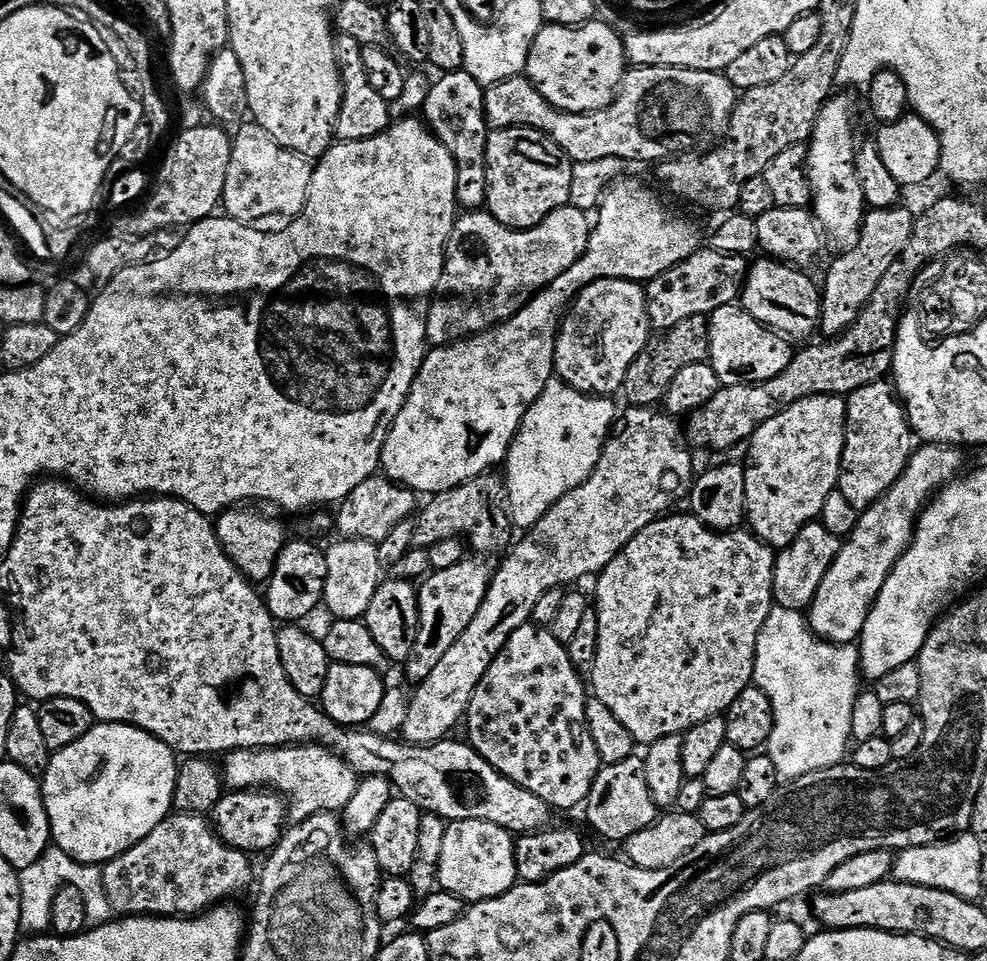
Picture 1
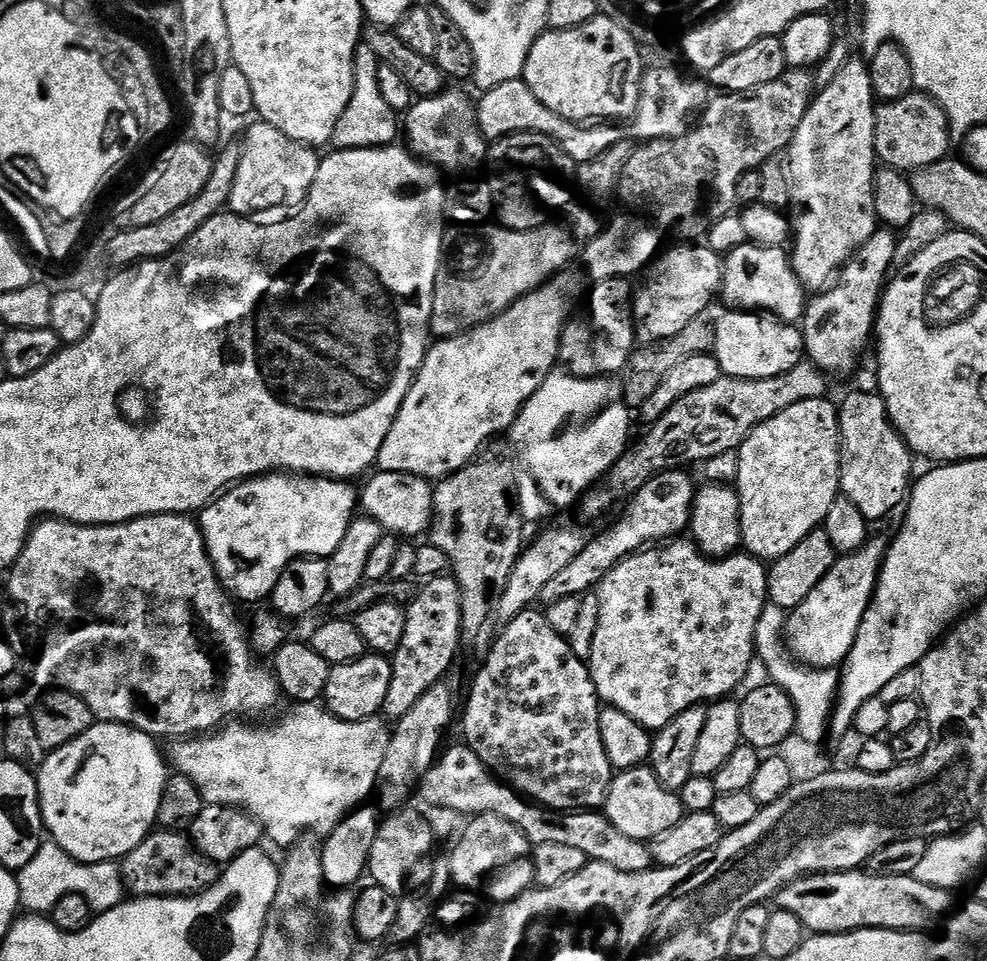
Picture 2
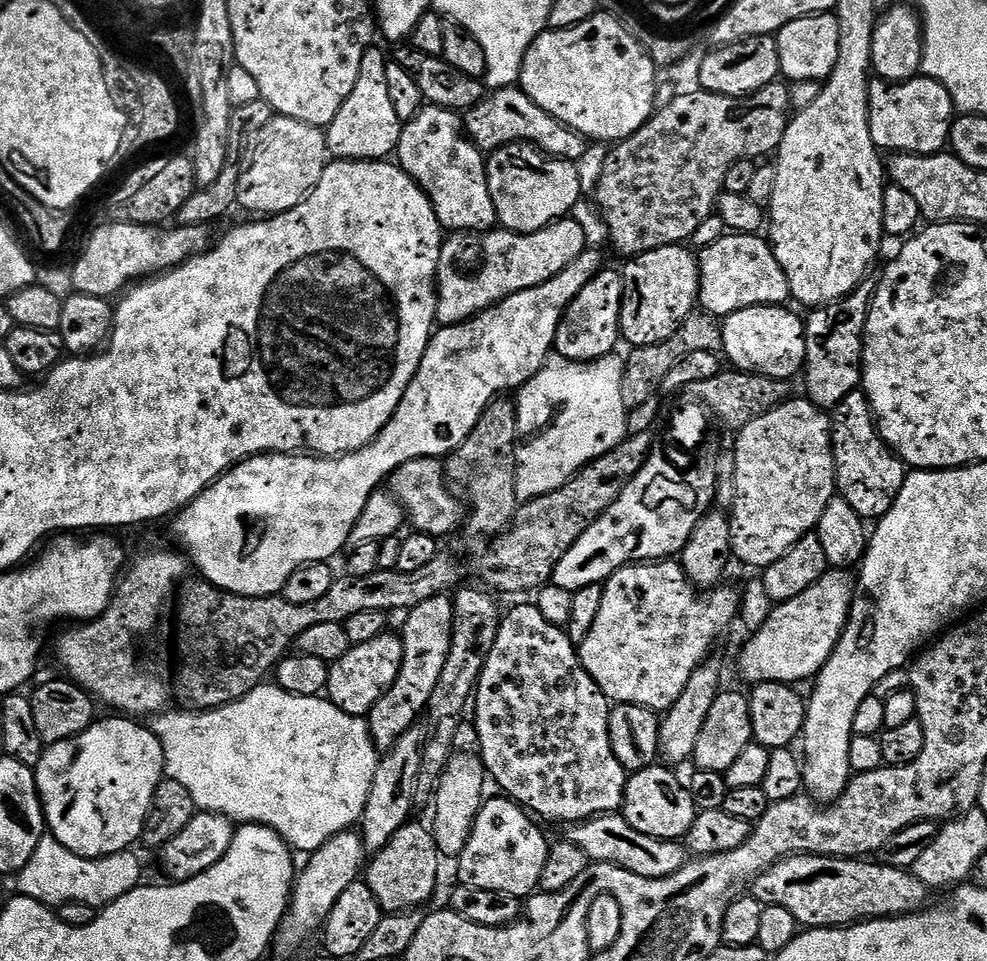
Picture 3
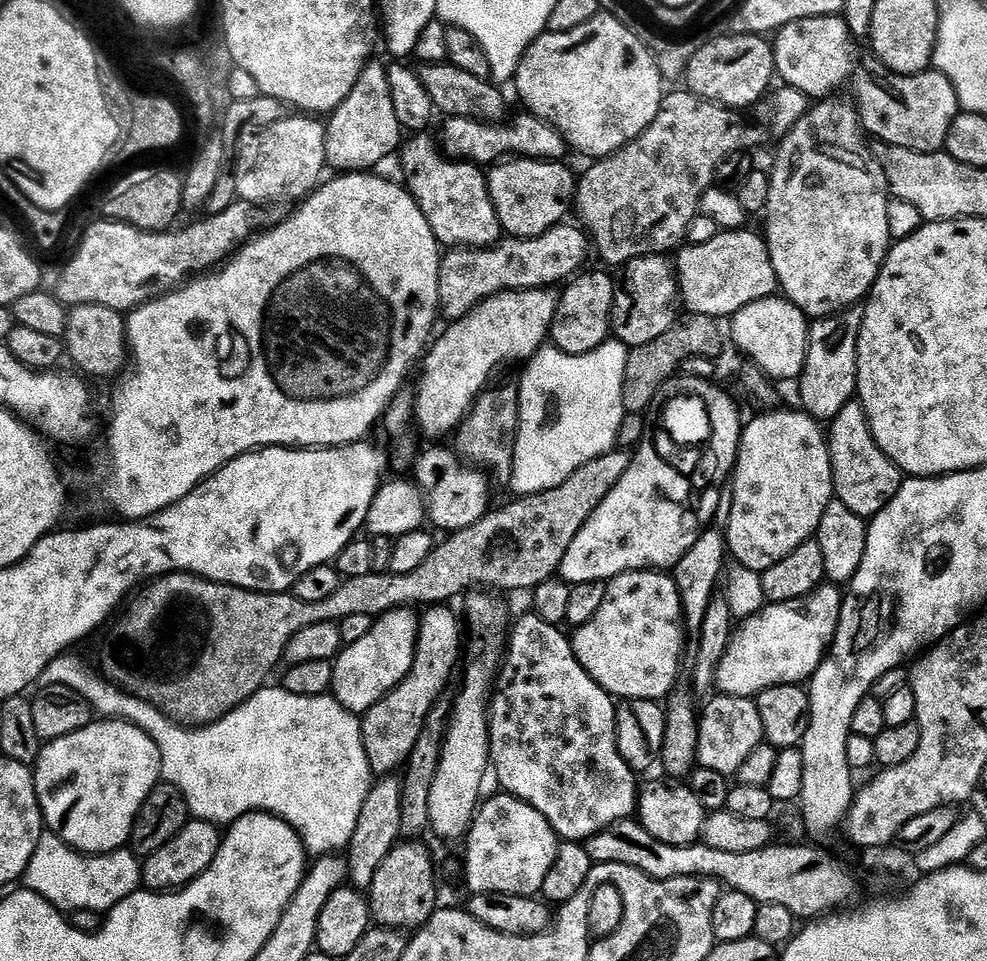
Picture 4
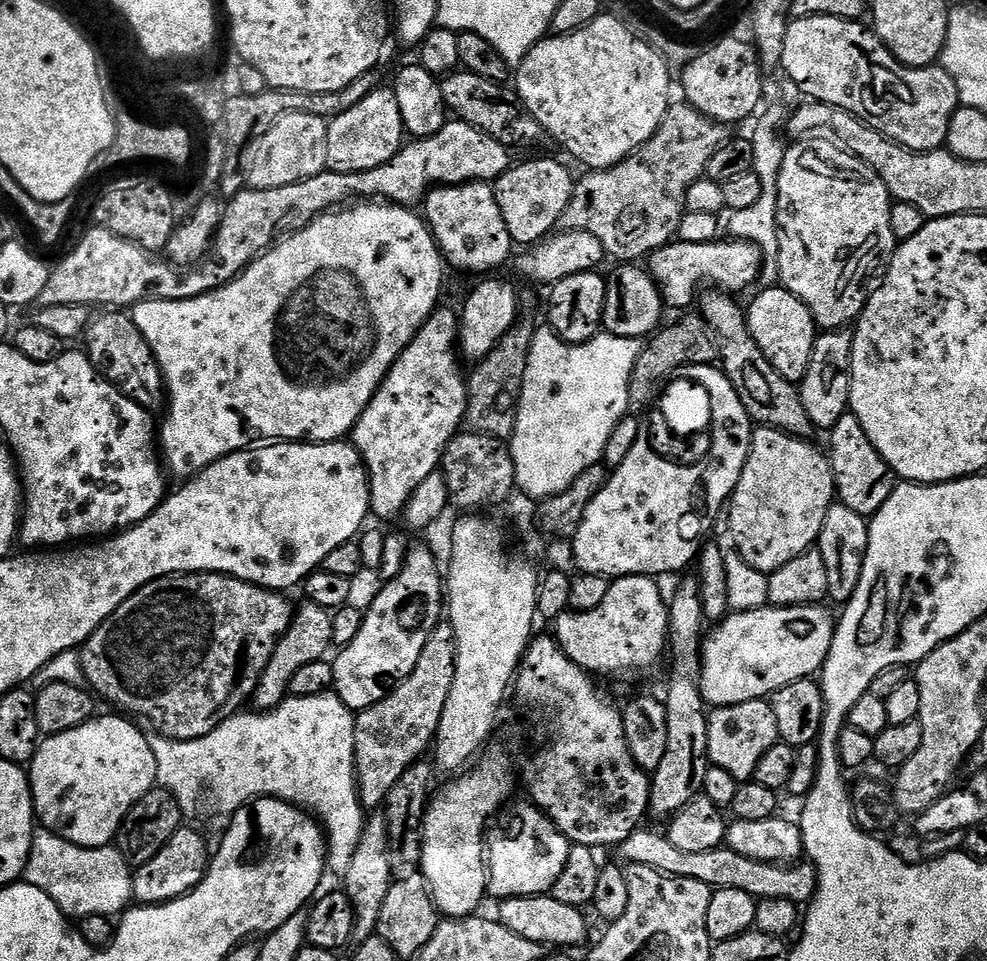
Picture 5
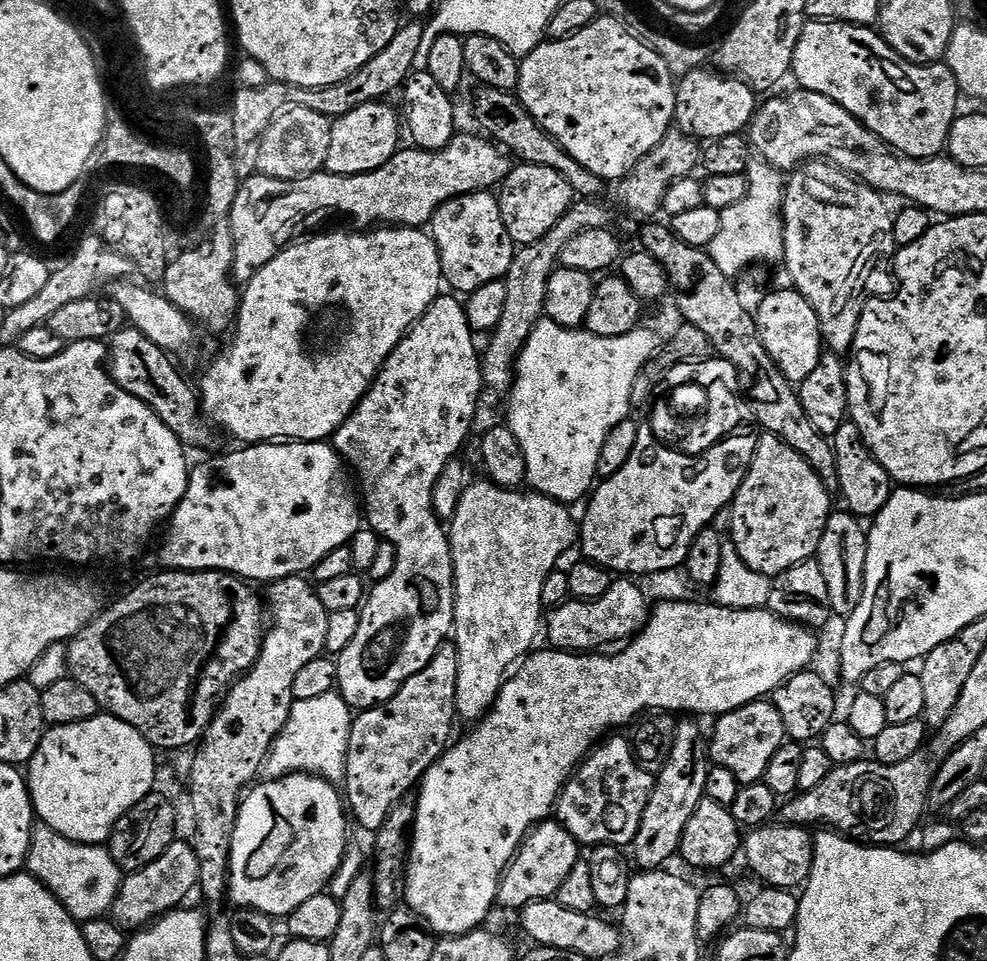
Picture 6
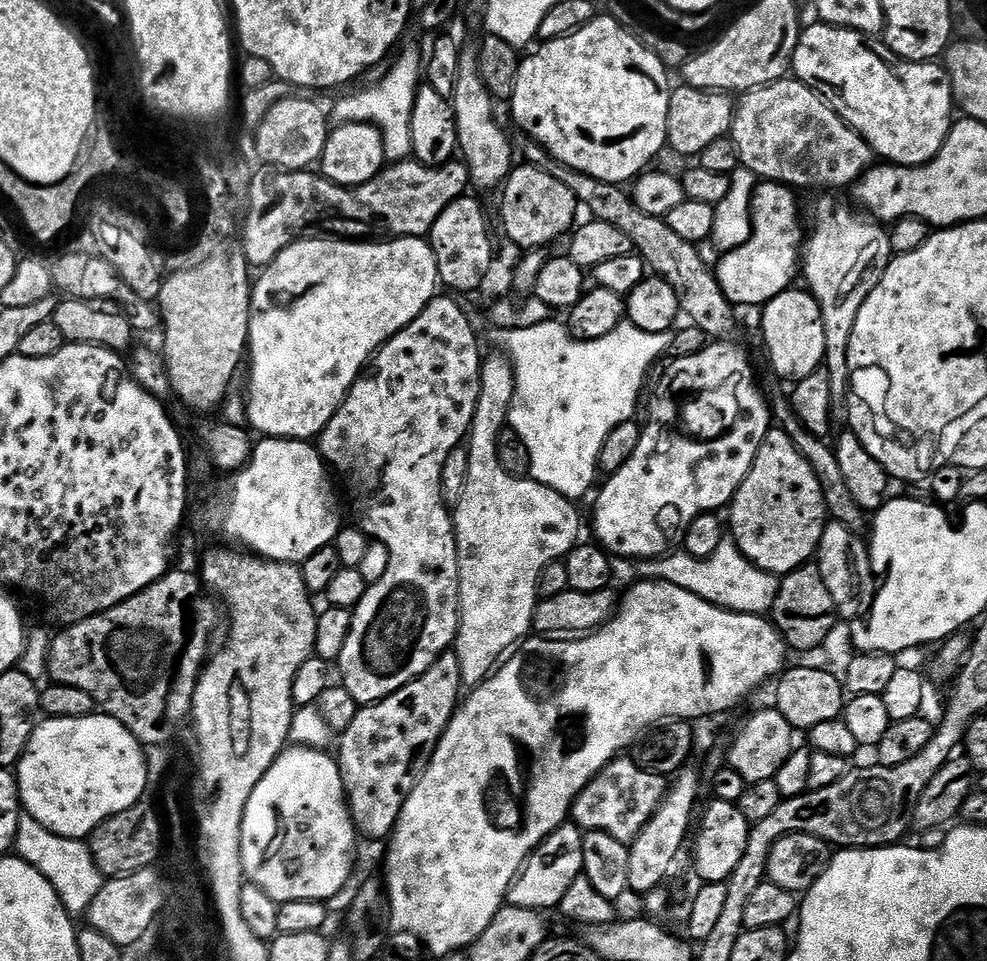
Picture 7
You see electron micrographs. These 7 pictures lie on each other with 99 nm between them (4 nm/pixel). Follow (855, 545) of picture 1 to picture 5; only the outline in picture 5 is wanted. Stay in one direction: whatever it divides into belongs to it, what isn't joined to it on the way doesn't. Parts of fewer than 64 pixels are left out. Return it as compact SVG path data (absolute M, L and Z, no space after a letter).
M807 604L806 606L794 606L793 608L774 608L766 607L758 610L750 610L749 612L732 612L724 617L715 625L716 628L707 633L702 641L702 651L700 654L700 693L704 699L705 705L712 708L721 708L722 706L734 706L742 702L750 702L751 700L763 700L771 697L772 693L782 690L782 686L790 686L790 682L798 682L799 680L807 680L815 677L821 671L828 657L828 651L832 645L832 635L836 632L836 624L834 616L824 609L820 604Z

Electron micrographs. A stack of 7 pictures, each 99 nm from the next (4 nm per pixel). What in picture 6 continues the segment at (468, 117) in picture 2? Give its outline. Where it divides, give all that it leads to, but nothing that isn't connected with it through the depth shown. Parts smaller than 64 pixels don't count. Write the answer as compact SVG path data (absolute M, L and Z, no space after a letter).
M491 191L471 192L443 204L432 216L430 235L440 255L443 283L456 294L471 294L490 282L503 281L517 250L506 234L500 201Z

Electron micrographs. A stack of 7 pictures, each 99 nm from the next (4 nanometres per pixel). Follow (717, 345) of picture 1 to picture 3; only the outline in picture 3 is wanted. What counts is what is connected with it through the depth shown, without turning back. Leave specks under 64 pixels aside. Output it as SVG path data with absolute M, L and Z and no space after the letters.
M763 304L746 310L738 310L734 314L723 317L724 351L723 355L733 369L757 376L769 376L775 380L793 379L792 375L799 373L804 366L806 358L806 334L804 333L804 320L796 312L791 312L791 307Z

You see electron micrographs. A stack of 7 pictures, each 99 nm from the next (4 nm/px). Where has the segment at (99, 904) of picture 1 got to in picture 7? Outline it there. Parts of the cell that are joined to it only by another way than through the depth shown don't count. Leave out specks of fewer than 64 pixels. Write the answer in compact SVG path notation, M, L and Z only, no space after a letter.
M27 814L21 815L18 822L14 852L20 859L34 866L34 870L38 870L38 874L42 874L46 882L50 882L50 886L54 886L62 906L72 918L83 917L87 913L90 902L98 898L98 890L102 890L106 879L98 870L92 852L84 840L62 838L46 830L42 822L38 822L33 816Z

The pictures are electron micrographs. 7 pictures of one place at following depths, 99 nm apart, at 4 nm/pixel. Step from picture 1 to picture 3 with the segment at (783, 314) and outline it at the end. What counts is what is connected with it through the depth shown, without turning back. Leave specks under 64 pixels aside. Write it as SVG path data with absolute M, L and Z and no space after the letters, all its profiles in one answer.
M729 234L718 238L714 246L699 249L700 299L699 307L707 315L723 318L738 310L746 310L763 304L784 306L789 303L790 293L786 274L774 258L772 245L763 235L741 236Z

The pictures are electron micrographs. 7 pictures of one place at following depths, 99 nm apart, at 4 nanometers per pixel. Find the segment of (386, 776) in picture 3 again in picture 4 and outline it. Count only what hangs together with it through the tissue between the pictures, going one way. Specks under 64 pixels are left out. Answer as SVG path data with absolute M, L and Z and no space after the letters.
M379 779L373 783L371 790L366 794L366 802L362 802L362 814L358 814L358 826L354 826L354 838L350 838L346 849L348 880L351 887L357 890L371 889L374 876L378 874L378 866L386 862L386 854L390 854L401 839L402 790L400 786L399 779Z

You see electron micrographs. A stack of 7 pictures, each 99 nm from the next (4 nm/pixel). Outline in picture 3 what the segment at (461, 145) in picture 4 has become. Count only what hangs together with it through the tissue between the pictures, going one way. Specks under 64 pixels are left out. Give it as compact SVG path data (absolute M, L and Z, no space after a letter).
M518 86L489 91L483 100L463 113L462 128L468 139L485 154L496 152L507 144L531 144L551 159L580 162L584 151L590 148L589 141L570 126L558 122L558 118L546 114L546 110L542 110L542 106L534 103Z

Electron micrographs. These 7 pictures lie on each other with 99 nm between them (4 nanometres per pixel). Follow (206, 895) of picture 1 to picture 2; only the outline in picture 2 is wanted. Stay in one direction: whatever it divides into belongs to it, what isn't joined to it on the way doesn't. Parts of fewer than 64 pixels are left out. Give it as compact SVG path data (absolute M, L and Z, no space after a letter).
M153 830L148 833L142 843L134 846L130 854L124 857L120 864L120 874L123 877L125 889L133 897L141 896L193 896L195 892L202 892L209 884L216 881L218 875L217 865L205 856L200 855L187 839L180 837L181 833L176 830Z

